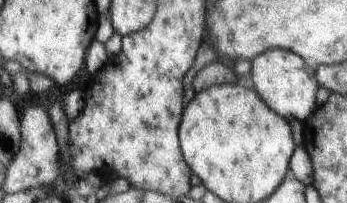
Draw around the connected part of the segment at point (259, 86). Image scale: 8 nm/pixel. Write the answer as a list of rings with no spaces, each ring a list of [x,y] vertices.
[[[268,50],[251,62],[250,85],[256,88],[263,100],[288,122],[298,121],[304,124],[319,107],[316,104],[316,92],[319,82],[315,70],[306,64],[301,56],[287,50]]]

